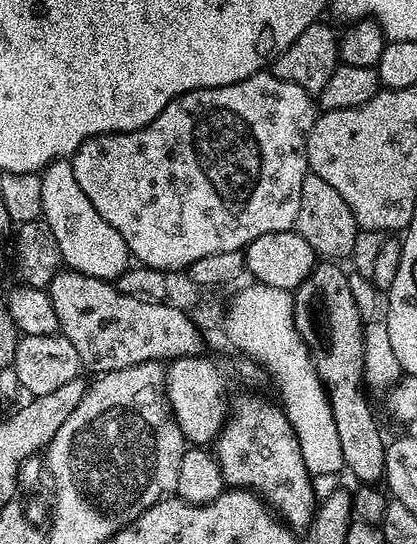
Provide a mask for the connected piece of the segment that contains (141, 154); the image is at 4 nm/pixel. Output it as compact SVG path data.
M260 73L245 81L237 81L233 85L206 87L179 95L149 125L136 131L114 131L112 135L94 135L85 140L70 156L73 177L77 177L77 185L81 185L85 197L89 197L97 213L113 225L121 237L125 239L130 254L136 264L152 267L164 273L190 269L193 261L201 261L201 257L209 257L209 253L229 253L243 251L257 237L274 231L292 230L297 221L297 209L301 209L301 181L309 173L307 166L307 138L317 118L317 103L312 95L305 93L301 85L293 85L293 81L281 81L281 77L270 73Z

